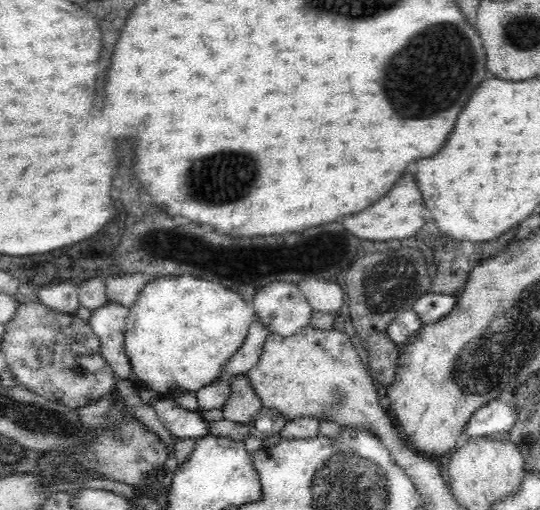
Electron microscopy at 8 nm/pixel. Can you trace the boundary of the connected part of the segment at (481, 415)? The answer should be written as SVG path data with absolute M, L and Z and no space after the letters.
M488 401L482 405L472 417L469 417L465 425L464 433L461 435L463 442L468 442L474 438L487 438L495 434L509 432L513 423L517 421L515 408L507 403Z

